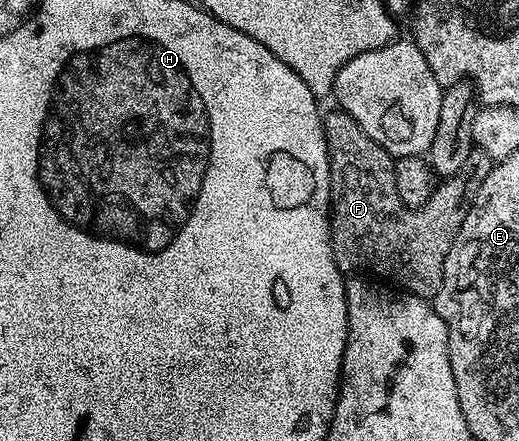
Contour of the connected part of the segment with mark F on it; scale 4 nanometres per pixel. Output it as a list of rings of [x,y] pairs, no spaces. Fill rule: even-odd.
[[[333,109],[330,115],[324,116],[323,126],[329,154],[329,240],[333,246],[333,260],[342,272],[368,273],[396,285],[410,295],[432,300],[443,285],[443,269],[451,253],[451,245],[455,245],[455,237],[459,237],[459,229],[463,229],[463,221],[479,189],[483,189],[483,181],[487,181],[487,173],[491,173],[495,160],[487,157],[487,153],[473,150],[459,173],[449,179],[441,179],[434,186],[427,205],[408,207],[399,201],[399,193],[395,190],[394,156],[389,155],[383,145],[371,141],[371,137],[359,129],[359,121],[355,121],[355,117],[340,109]]]

